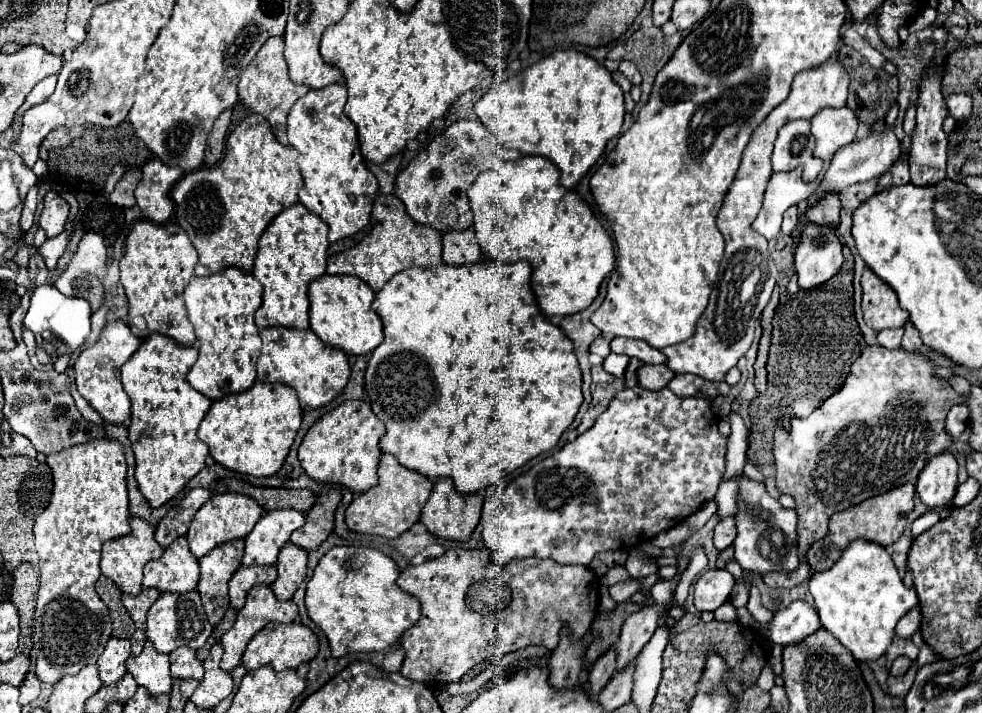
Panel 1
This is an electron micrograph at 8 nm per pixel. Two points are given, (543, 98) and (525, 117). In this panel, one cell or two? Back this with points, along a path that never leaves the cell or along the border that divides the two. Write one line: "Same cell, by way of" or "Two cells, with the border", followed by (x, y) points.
Same cell, by way of (537, 111)

